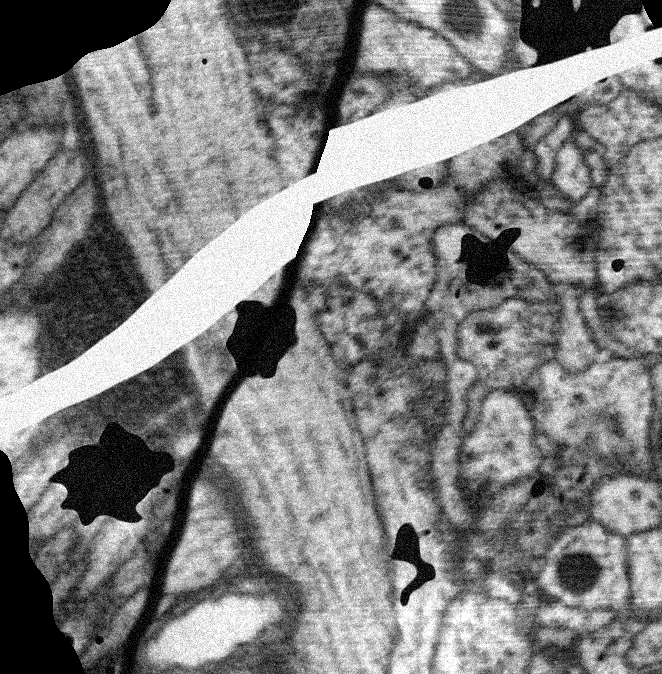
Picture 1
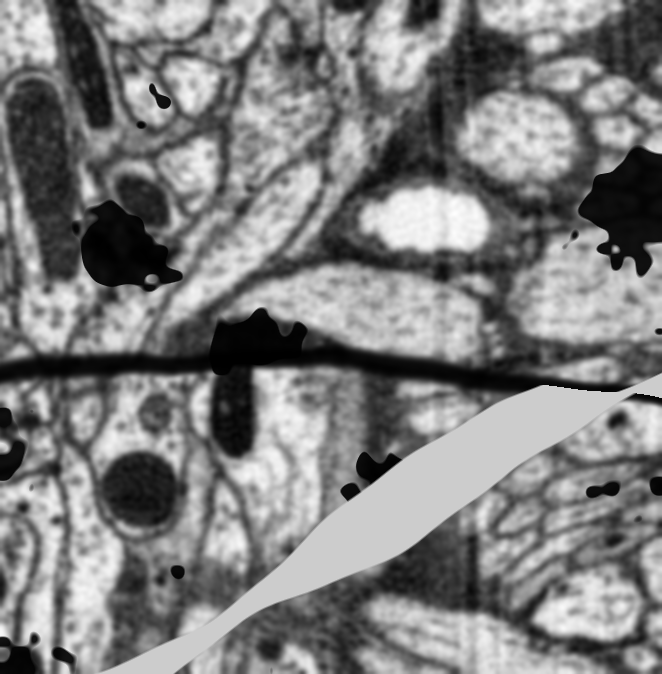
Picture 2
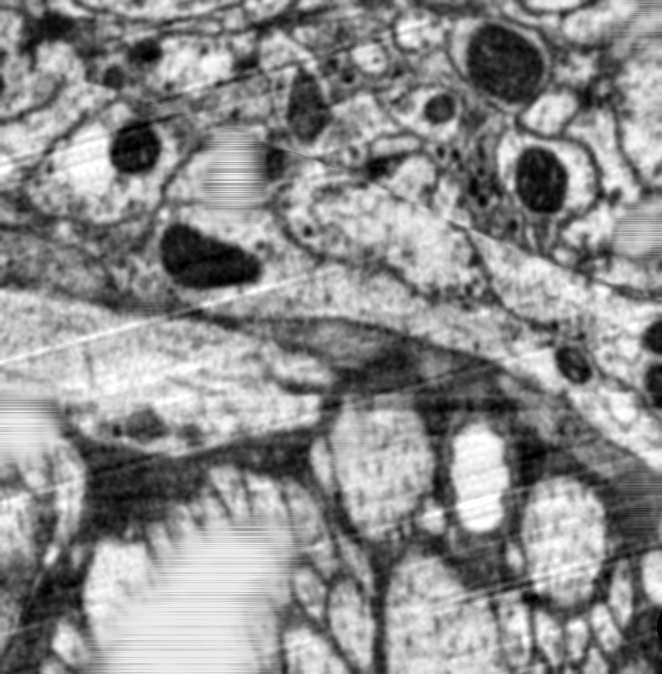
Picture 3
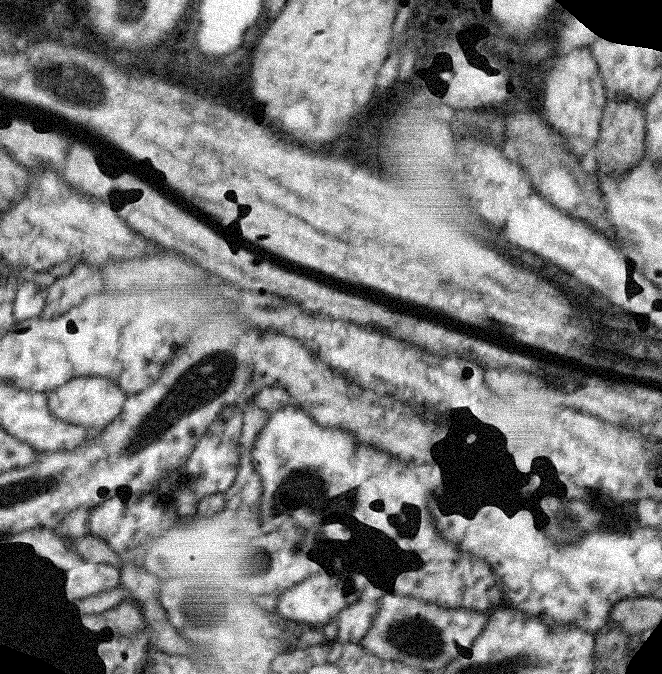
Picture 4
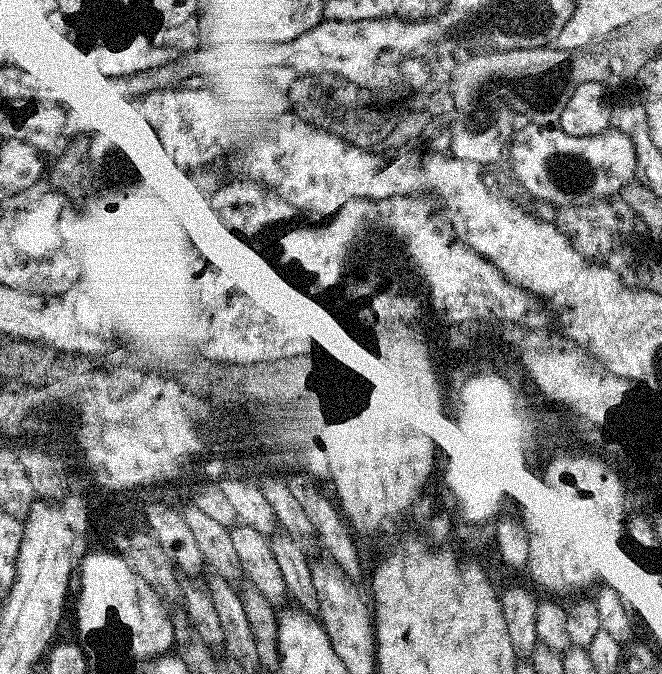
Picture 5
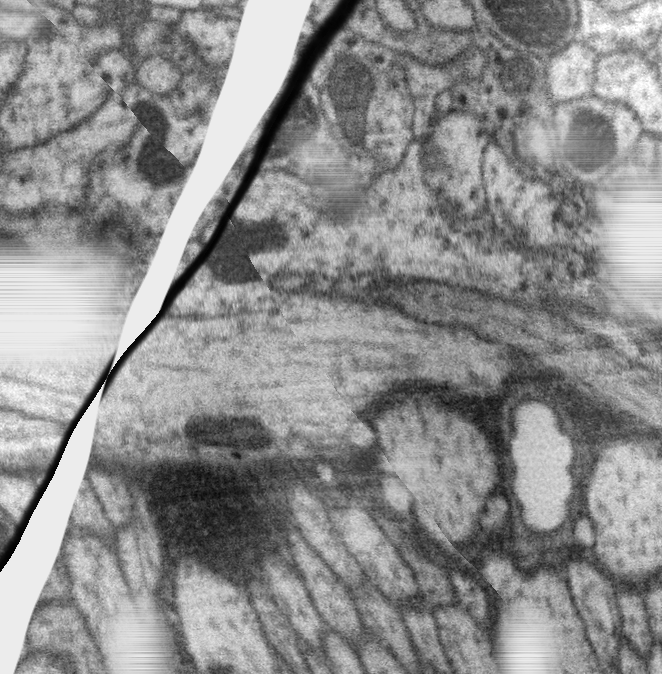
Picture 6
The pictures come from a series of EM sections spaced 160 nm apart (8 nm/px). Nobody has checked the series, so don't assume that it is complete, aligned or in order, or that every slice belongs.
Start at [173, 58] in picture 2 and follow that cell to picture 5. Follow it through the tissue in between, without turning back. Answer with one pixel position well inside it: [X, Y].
[569, 170]

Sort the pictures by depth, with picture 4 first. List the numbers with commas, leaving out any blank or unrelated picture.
4, 1, 6, 3, 5, 2

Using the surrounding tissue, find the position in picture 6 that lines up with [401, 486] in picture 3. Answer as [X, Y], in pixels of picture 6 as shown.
[453, 443]

